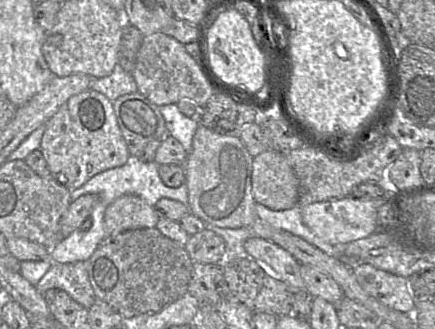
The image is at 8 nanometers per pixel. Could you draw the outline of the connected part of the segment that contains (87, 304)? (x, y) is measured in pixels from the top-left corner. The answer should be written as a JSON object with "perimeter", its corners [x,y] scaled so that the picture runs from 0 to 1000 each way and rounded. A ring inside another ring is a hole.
{"perimeter":[[[200,796],[122,799],[80,875],[94,894],[110,878],[140,878],[198,939],[207,939],[221,921],[202,845]]]}

